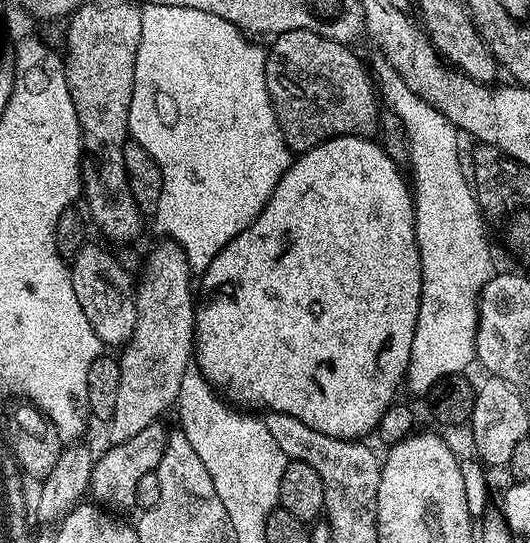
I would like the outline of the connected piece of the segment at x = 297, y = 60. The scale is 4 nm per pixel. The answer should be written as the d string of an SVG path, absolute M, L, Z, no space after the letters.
M295 29L288 31L282 35L276 36L272 40L273 48L268 48L265 57L265 76L267 77L267 93L273 102L273 108L277 114L277 120L281 126L281 132L285 138L286 145L289 146L290 152L300 153L310 151L315 145L319 145L324 139L334 139L336 135L363 135L366 137L374 134L373 130L379 127L379 110L377 111L377 95L373 92L373 83L369 80L369 75L365 72L365 67L361 64L359 56L353 52L352 46L340 43L339 41L331 41L327 37L319 37L319 33L314 31L304 31L303 29Z

